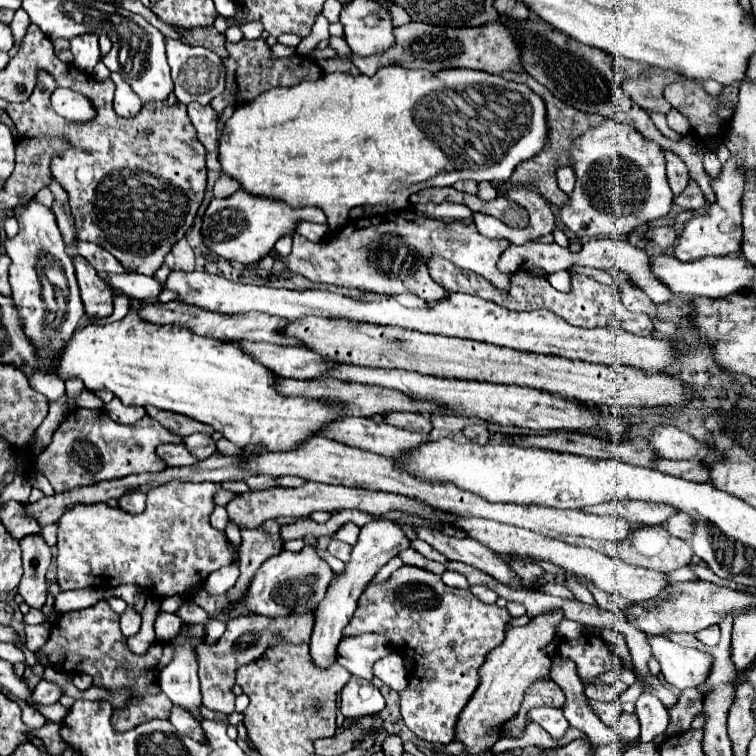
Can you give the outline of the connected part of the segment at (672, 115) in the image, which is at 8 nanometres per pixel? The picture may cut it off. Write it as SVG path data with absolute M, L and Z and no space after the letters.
M670 110L668 114L666 114L666 118L668 118L668 126L672 128L672 130L676 130L676 132L680 132L682 136L688 136L690 132L692 132L692 128L690 128L690 122L686 120L686 116L682 116L678 110Z

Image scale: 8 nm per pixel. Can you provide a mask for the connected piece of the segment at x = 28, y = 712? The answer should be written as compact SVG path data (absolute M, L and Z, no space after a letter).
M25 705L22 708L22 721L31 729L39 729L42 723L46 722L46 719L31 706Z

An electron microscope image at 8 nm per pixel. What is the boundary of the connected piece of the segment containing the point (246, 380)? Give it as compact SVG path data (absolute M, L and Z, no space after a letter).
M128 312L122 320L112 324L88 324L76 328L72 338L62 348L56 366L50 370L58 378L80 378L88 390L110 390L126 406L146 406L152 404L160 410L178 412L190 416L198 422L210 424L224 438L234 442L238 448L262 444L268 450L292 450L302 440L314 436L322 424L338 418L338 412L330 402L304 400L304 398L284 398L272 390L274 372L246 356L238 346L224 344L220 340L202 338L192 334L188 328L178 324L162 326L142 320L136 312Z

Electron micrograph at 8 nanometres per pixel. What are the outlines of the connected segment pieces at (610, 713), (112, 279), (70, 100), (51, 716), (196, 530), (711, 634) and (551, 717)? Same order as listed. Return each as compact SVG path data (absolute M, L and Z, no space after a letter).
M588 700L588 704L590 704L590 708L594 710L594 714L596 714L608 728L612 728L612 726L618 722L618 716L622 714L618 702L594 702L594 700Z
M98 272L110 286L122 290L124 294L132 296L132 298L142 298L142 300L154 300L162 286L152 278L152 276L144 276L144 274L134 274L134 272L126 272L126 274L108 274L108 272Z
M56 88L50 98L52 108L64 116L66 120L74 122L86 122L94 116L94 108L90 106L90 100L84 94L66 90L66 88Z
M56 702L56 704L52 704L50 708L48 708L48 706L46 706L46 708L40 708L40 712L42 712L48 720L52 720L52 722L62 722L68 710L66 710L62 704Z
M170 482L170 484L162 484L158 488L152 488L148 492L148 502L146 502L146 510L138 516L132 516L120 508L110 508L108 504L104 502L98 502L98 504L74 504L70 508L66 508L66 512L60 516L60 520L56 522L58 526L58 544L56 544L56 550L58 550L58 558L56 558L56 564L58 564L58 584L62 590L74 590L74 588L88 588L88 586L120 586L120 584L138 584L142 588L146 588L150 592L150 596L156 596L156 598L166 598L166 596L174 596L174 594L186 594L190 586L194 586L196 582L202 582L210 572L222 568L222 566L228 566L234 562L228 546L226 546L226 536L220 534L216 528L210 526L210 512L214 510L214 494L220 490L218 484L212 484L212 482L200 482L200 484L192 484L192 482Z
M714 626L714 628L706 628L706 630L698 632L696 636L698 636L698 640L702 640L702 644L706 644L706 646L716 646L720 639L719 626Z
M534 708L532 712L528 712L530 719L537 722L554 738L560 740L566 736L570 724L564 718L564 712L558 708Z

